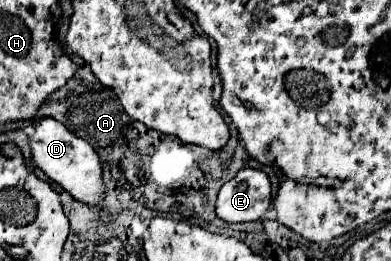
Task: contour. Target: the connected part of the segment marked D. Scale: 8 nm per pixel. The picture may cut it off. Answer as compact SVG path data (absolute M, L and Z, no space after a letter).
M42 118L36 128L30 130L30 148L34 156L34 164L56 184L60 184L74 200L100 206L104 200L104 178L102 178L102 162L96 150L74 132L70 132L64 124L54 118Z

